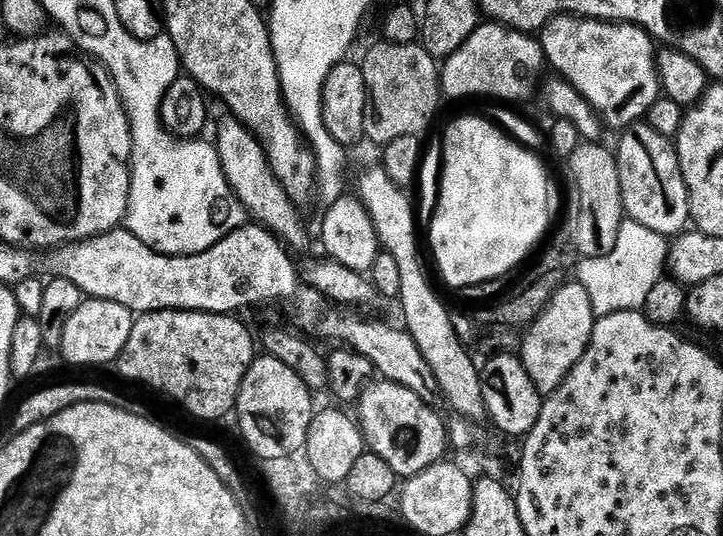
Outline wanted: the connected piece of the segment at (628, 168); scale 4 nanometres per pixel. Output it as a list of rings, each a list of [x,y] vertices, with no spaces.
[[[648,122],[633,123],[630,130],[621,132],[624,133],[620,136],[620,145],[615,145],[614,151],[625,217],[667,238],[681,235],[689,227],[690,213],[688,211],[688,187],[680,169],[680,159],[676,153],[675,143],[669,137],[658,134],[658,130],[654,130]]]

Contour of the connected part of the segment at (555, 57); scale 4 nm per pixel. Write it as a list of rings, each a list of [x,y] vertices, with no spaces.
[[[555,16],[544,25],[538,36],[544,47],[544,59],[569,84],[583,94],[585,101],[596,109],[601,117],[613,120],[620,126],[628,126],[641,118],[647,117],[657,100],[662,96],[662,85],[658,71],[658,55],[652,49],[653,37],[643,28],[623,22],[609,22],[591,18],[565,18]]]

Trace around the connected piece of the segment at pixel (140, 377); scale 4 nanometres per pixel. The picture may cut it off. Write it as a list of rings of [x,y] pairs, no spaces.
[[[174,309],[141,315],[120,355],[120,372],[128,380],[165,392],[200,420],[220,420],[235,409],[242,382],[258,355],[257,341],[236,319],[240,318],[232,314],[178,314]]]

